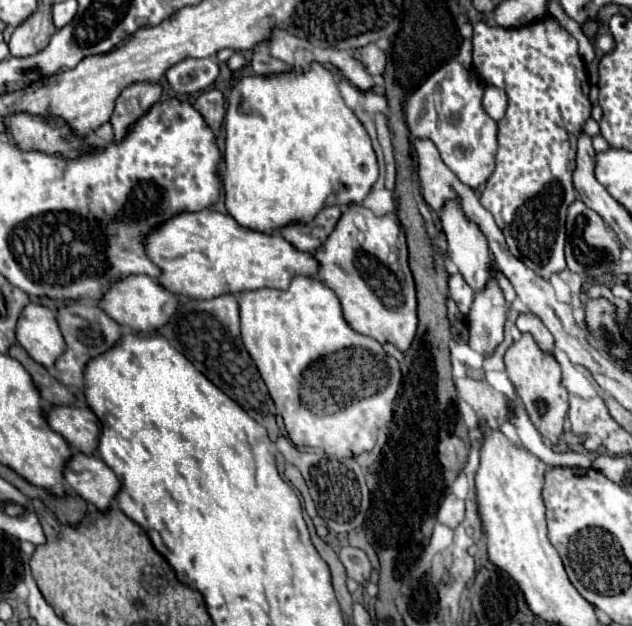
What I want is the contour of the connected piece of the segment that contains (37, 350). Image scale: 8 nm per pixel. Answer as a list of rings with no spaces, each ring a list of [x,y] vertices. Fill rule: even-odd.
[[[28,303],[16,325],[16,341],[40,365],[52,367],[64,351],[64,339],[52,309]]]

